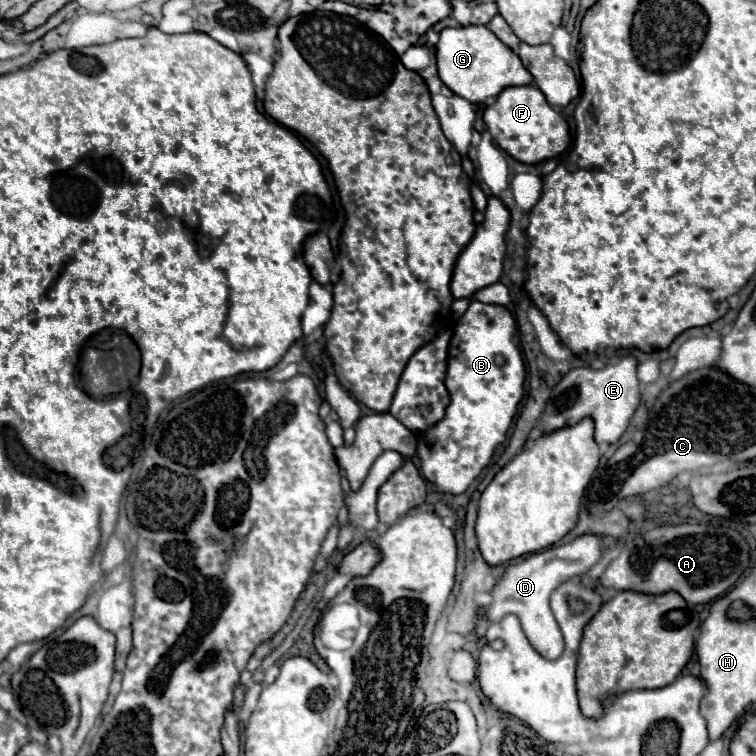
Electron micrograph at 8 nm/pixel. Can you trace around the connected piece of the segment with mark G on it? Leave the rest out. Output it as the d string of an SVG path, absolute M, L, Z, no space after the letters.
M487 26L445 28L439 34L437 68L445 86L471 104L481 104L487 98L495 98L507 86L525 86L533 82L533 76L521 64L521 58Z

